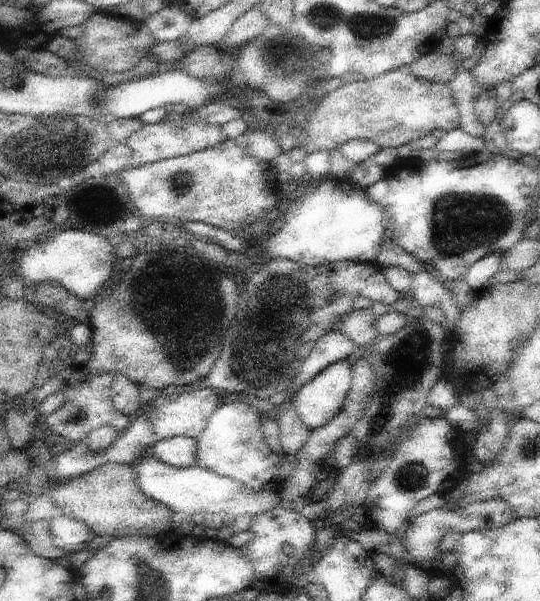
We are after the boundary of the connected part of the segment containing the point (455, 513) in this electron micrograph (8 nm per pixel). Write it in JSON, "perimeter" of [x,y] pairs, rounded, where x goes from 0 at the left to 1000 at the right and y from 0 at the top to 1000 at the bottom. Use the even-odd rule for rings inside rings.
{"perimeter":[[[920,827],[904,834],[878,835],[876,839],[856,842],[843,849],[830,845],[809,845],[794,849],[776,857],[763,870],[759,870],[750,887],[750,910],[759,920],[767,933],[767,940],[781,945],[789,957],[804,962],[807,957],[830,960],[848,940],[846,917],[819,917],[815,913],[815,900],[831,882],[844,882],[852,887],[867,887],[894,880],[911,880],[911,877],[928,879],[930,875],[946,872],[959,864],[948,839],[931,827]]]}

